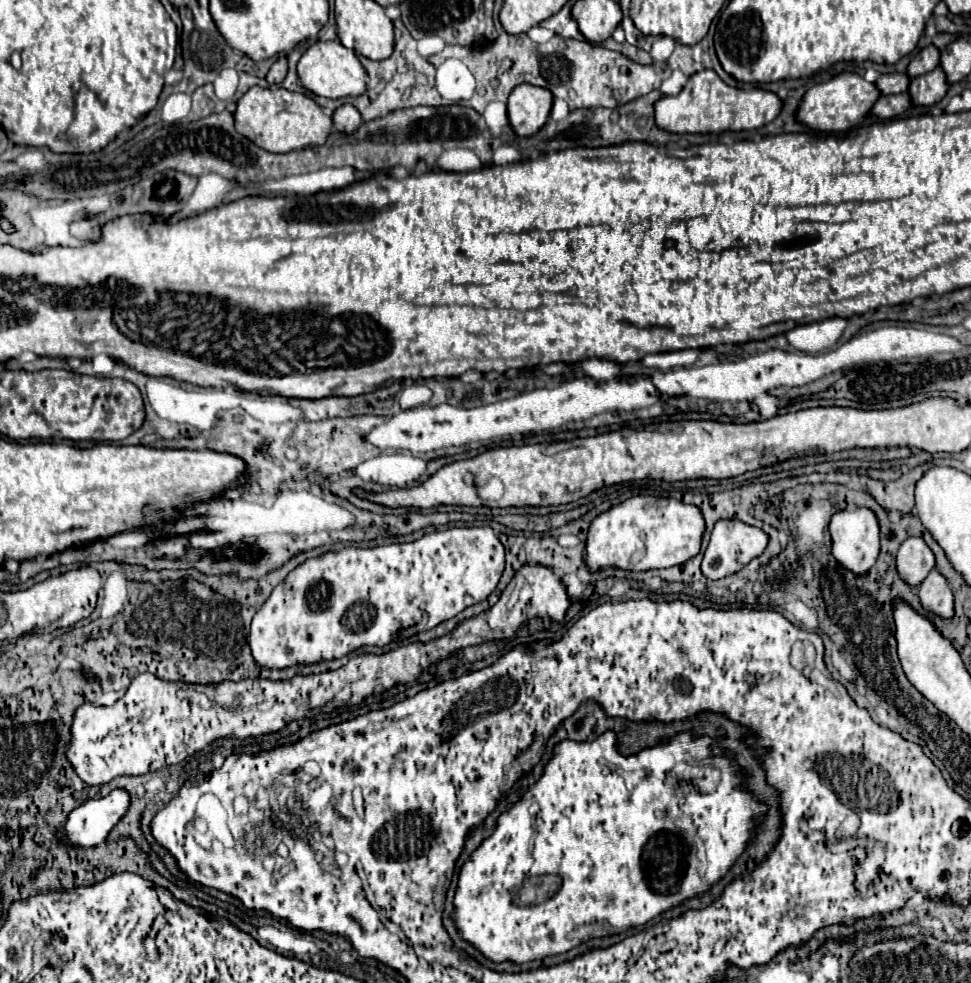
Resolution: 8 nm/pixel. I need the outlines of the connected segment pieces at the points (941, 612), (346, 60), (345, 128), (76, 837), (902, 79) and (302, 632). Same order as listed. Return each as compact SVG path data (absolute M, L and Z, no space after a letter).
M932 570L928 578L922 582L920 590L920 604L924 610L940 616L940 618L952 618L954 616L954 596L952 590L946 582L946 578L938 572Z
M338 40L316 42L312 44L298 62L298 76L306 90L324 96L324 98L344 98L344 96L360 96L366 92L366 70L360 64L354 50L344 48Z
M342 104L340 108L334 110L332 114L332 122L334 122L334 128L338 132L356 132L358 126L362 124L362 116L360 112L356 112L356 108L352 104Z
M114 790L106 798L88 800L78 810L70 812L58 838L68 846L98 846L126 814L128 806L130 796L126 790Z
M884 74L884 76L880 76L880 80L876 84L878 84L882 96L900 94L900 92L908 90L910 76L908 74Z
M482 526L482 528L448 528L444 532L432 532L432 534L424 534L420 540L408 542L408 544L388 544L388 546L378 546L378 548L344 548L342 552L328 552L322 558L312 558L306 560L302 566L298 566L294 572L288 574L288 578L278 584L270 598L266 600L266 604L256 612L254 620L252 620L252 628L250 628L250 650L252 656L256 660L256 664L260 668L268 668L268 670L286 670L292 666L312 666L312 664L320 664L324 660L336 660L342 656L348 656L350 652L364 648L364 646L386 646L390 640L400 640L400 638L410 638L416 636L420 632L432 630L438 624L454 618L456 614L460 614L464 608L478 604L480 600L488 598L494 590L496 584L504 572L504 548L500 544L500 540L496 538L494 530L490 526Z

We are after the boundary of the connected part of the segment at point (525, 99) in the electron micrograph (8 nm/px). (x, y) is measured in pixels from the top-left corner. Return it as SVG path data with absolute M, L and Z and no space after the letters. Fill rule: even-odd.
M520 84L508 98L508 118L518 136L536 134L552 110L552 92L532 84Z

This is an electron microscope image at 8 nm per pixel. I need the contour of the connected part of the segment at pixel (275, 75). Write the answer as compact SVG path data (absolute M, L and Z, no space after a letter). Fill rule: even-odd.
M282 54L282 56L272 64L266 80L268 80L268 84L282 84L282 80L286 78L286 74L288 74L288 60L286 60L286 56Z

